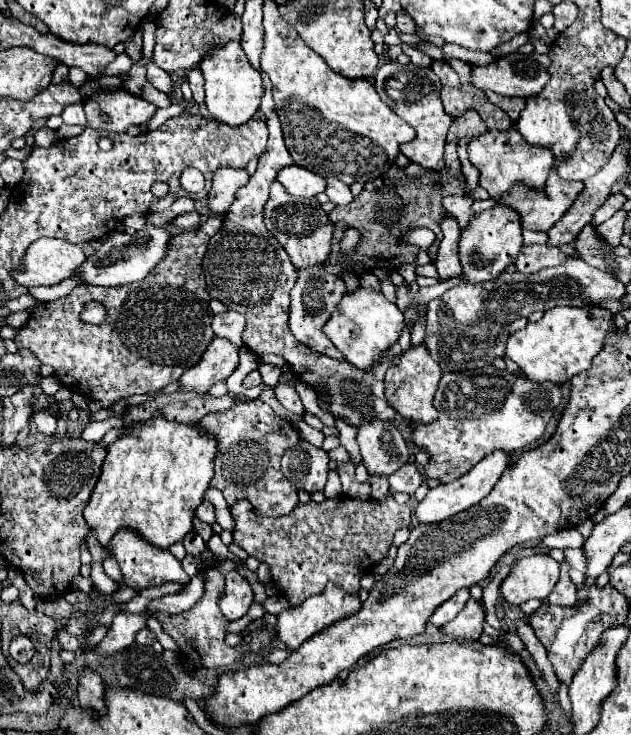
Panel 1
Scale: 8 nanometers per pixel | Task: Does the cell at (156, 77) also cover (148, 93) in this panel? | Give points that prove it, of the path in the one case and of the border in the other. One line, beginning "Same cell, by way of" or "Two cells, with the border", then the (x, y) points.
Two cells, with the border (147, 82), (150, 83), (152, 87), (155, 87), (156, 89), (159, 89), (160, 91), (167, 93), (171, 98), (174, 98)

